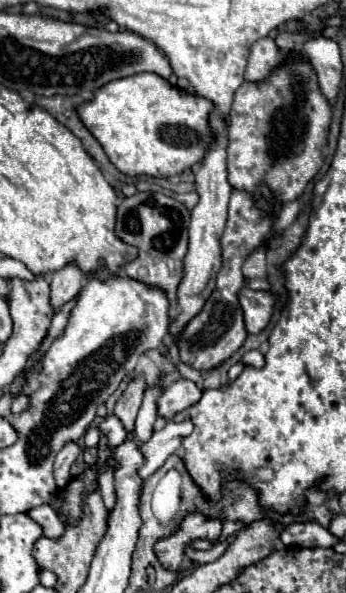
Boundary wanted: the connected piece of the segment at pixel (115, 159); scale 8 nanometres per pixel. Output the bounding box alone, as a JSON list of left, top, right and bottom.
[77,73,213,177]

